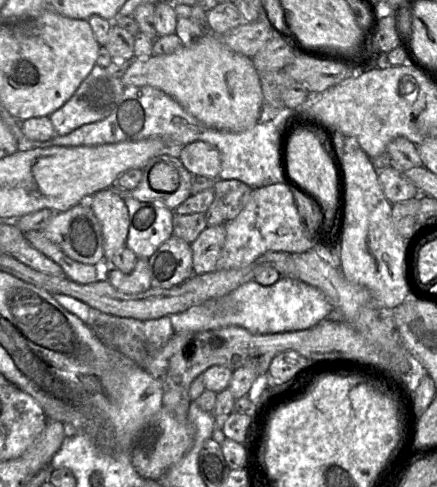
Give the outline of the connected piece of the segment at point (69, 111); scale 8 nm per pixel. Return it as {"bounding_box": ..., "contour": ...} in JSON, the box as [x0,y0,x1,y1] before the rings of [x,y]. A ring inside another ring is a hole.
{"bounding_box":[49,66,125,136],"contour":[[[95,66],[73,96],[49,116],[56,136],[65,136],[83,125],[98,122],[108,117],[120,101],[124,90],[125,86],[121,79],[114,78],[105,69]]]}

